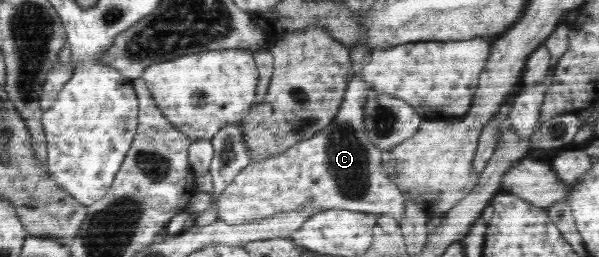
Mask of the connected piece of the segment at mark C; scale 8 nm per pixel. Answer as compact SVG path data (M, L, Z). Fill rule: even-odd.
M354 73L338 114L326 128L278 156L245 166L218 197L218 219L240 226L280 212L338 209L390 215L400 223L405 218L406 198L381 163L384 152L370 142L365 130L363 106L369 89Z

